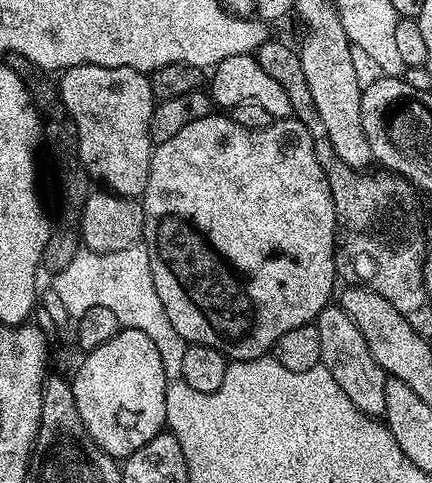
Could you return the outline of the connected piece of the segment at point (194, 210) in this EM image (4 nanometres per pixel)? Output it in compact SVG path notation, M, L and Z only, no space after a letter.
M220 116L224 117L196 117L193 121L183 122L178 135L173 135L171 139L166 139L166 143L153 148L150 175L142 198L145 215L142 241L150 255L150 271L154 275L158 299L162 299L162 307L166 307L166 319L170 319L174 331L178 331L178 335L182 335L189 345L214 347L214 351L227 357L229 362L249 361L271 354L278 339L282 339L286 331L313 324L317 315L333 300L332 288L338 278L338 226L330 183L318 163L310 131L303 123L295 119L276 119L268 123L272 125L265 129L247 129L231 121L228 118L231 116Z

